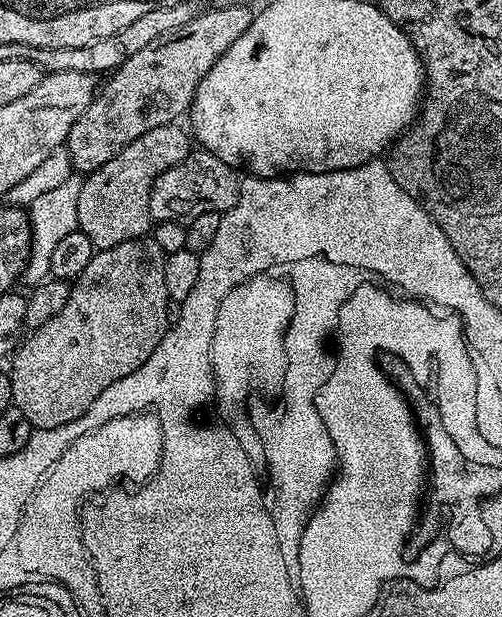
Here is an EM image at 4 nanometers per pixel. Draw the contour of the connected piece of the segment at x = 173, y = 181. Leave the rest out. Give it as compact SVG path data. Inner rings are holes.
M202 148L187 155L181 164L173 164L153 184L149 192L149 212L152 223L181 222L188 223L192 218L201 216L205 212L213 212L220 216L227 213L239 199L239 183L241 181L236 167L225 164L225 160L217 160Z

